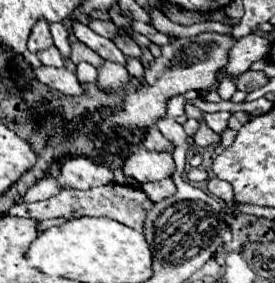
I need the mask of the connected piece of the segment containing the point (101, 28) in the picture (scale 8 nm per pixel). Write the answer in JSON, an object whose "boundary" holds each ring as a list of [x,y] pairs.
{"boundary":[[[91,20],[89,28],[105,38],[115,38],[117,36],[117,26],[113,22],[103,22],[103,20]]]}

